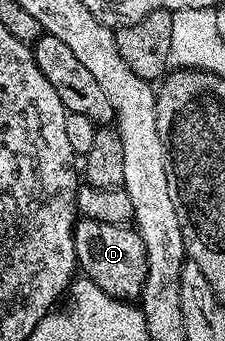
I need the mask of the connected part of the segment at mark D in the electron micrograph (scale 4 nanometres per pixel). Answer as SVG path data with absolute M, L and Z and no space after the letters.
M77 219L74 250L79 271L90 282L94 282L94 286L116 299L129 302L139 299L148 267L142 238L135 229L97 220Z

